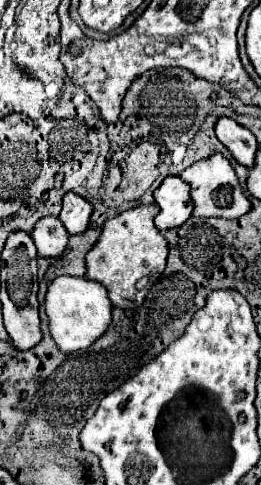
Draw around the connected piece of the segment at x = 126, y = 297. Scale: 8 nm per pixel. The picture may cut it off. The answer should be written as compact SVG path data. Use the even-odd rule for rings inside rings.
M136 206L114 218L108 218L98 242L94 244L92 252L88 252L86 276L106 286L112 304L118 308L140 306L150 286L166 268L168 244L160 230L156 230L154 226L154 218L158 212L158 206Z

